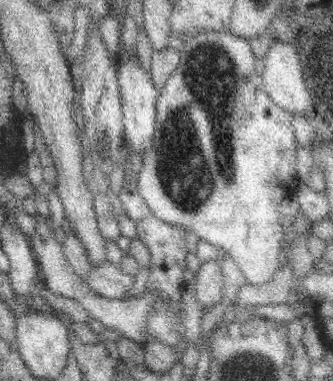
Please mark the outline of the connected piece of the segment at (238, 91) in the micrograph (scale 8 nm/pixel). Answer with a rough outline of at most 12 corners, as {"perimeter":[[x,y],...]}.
{"perimeter":[[186,39],[139,194],[252,285],[281,267],[291,114],[249,40]]}

